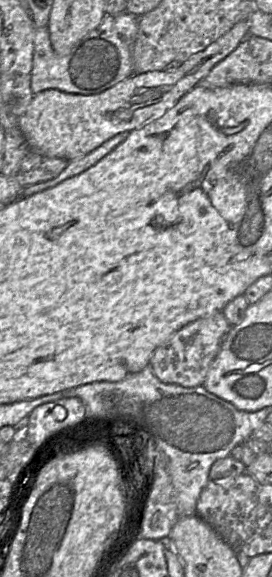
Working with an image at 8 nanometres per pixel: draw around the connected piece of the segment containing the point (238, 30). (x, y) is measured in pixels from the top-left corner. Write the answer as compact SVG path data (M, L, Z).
M249 21L236 23L228 32L203 51L192 55L172 72L165 70L133 74L105 91L93 94L71 94L47 89L33 96L17 127L29 146L50 158L72 161L90 153L115 135L139 129L161 117L190 90L199 85L211 69L225 59L249 36Z

